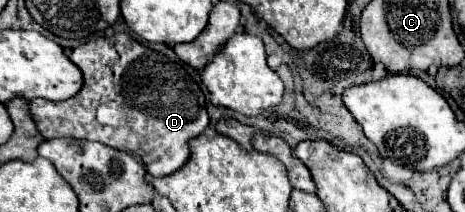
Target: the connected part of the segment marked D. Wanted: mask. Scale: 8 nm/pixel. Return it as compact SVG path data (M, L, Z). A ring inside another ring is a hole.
M113 34L111 38L113 40L91 40L69 54L69 60L83 72L83 88L63 102L51 102L43 98L31 100L29 112L33 116L33 122L43 138L71 136L83 140L97 140L111 148L143 158L141 162L147 166L147 172L151 176L169 176L187 164L189 140L203 134L203 130L209 124L205 96L197 82L191 76L187 76L187 72L177 70L175 62L171 62L167 56L145 48L129 34Z

